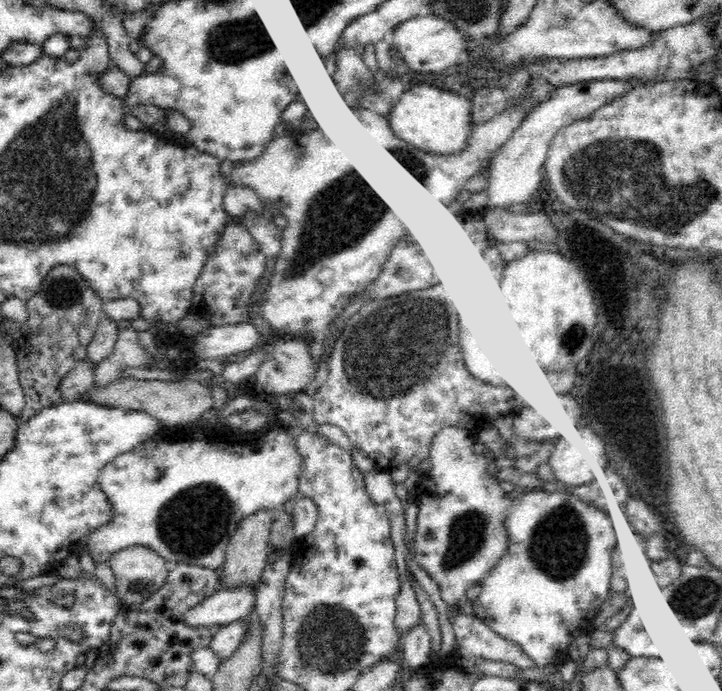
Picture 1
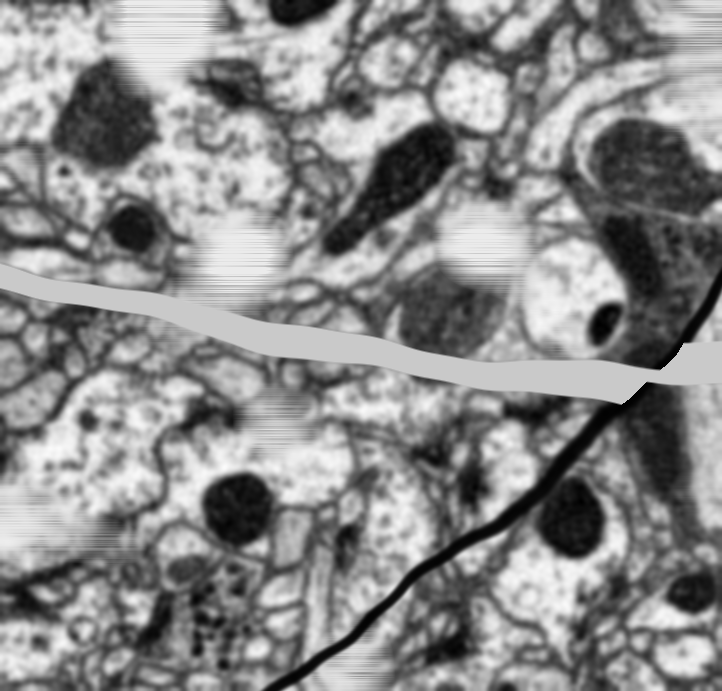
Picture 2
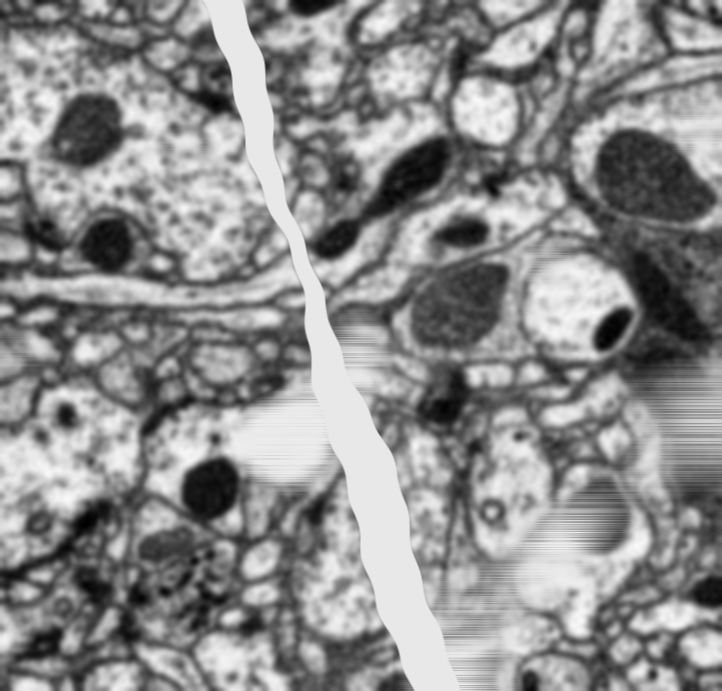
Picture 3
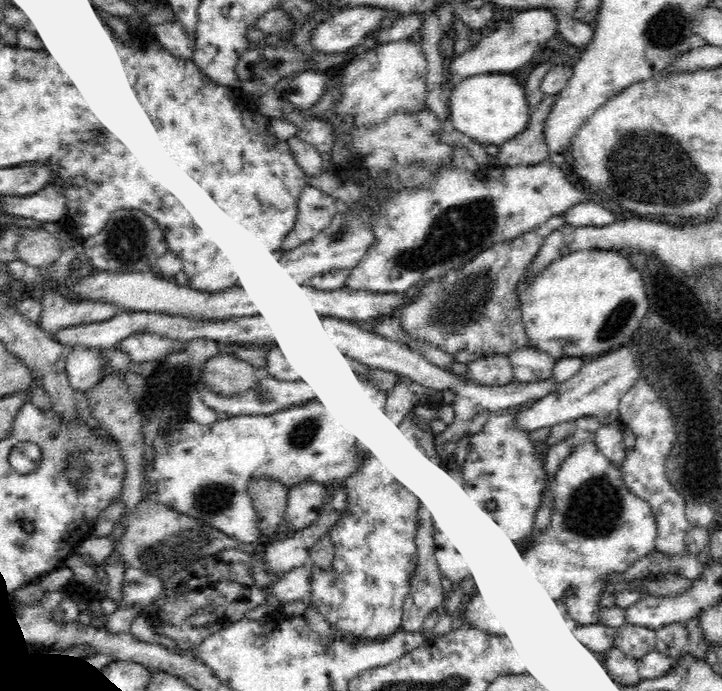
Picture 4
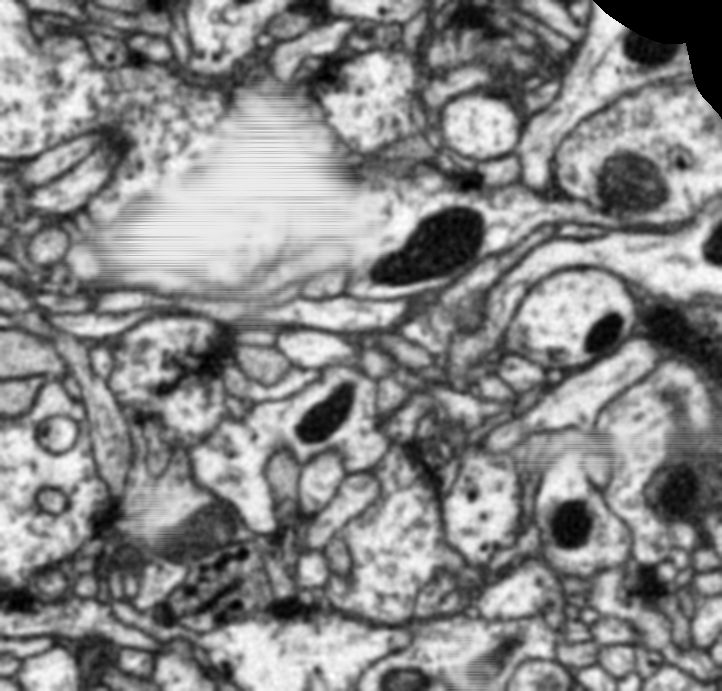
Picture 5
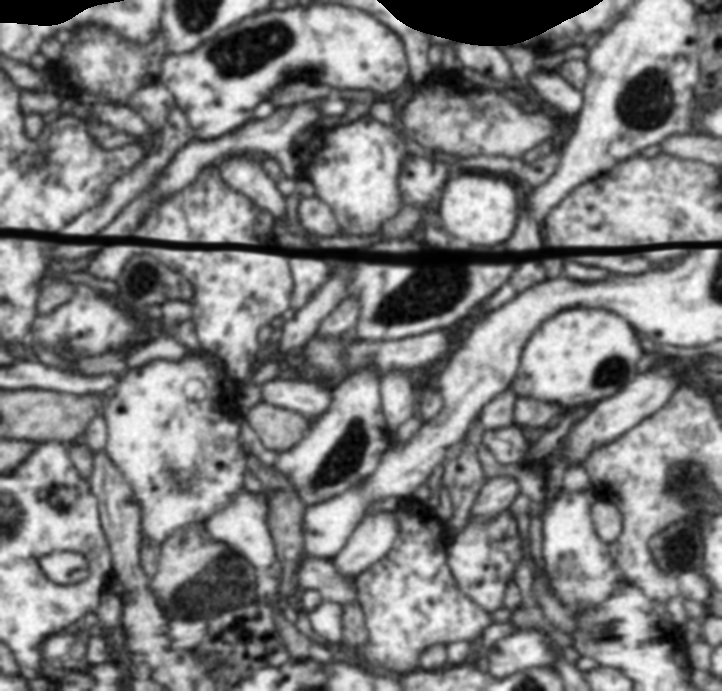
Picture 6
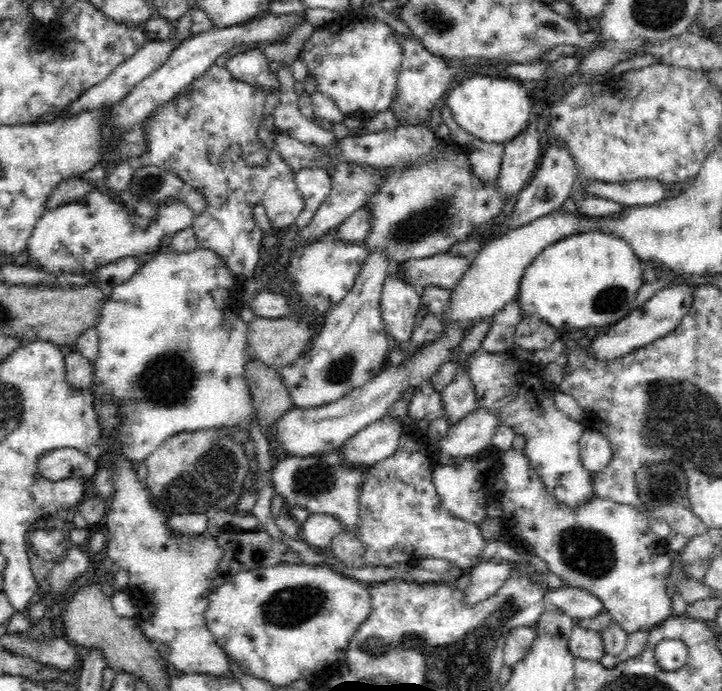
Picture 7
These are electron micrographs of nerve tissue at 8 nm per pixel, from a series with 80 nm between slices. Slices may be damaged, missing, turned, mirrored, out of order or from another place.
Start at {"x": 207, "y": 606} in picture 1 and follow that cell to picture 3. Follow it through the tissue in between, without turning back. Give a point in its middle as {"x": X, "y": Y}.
{"x": 263, "y": 559}

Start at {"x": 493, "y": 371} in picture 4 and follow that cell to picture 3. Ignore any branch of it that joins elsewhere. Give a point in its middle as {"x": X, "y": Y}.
{"x": 483, "y": 374}

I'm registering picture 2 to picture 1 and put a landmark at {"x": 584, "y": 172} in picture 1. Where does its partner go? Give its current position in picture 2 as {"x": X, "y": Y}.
{"x": 610, "y": 152}

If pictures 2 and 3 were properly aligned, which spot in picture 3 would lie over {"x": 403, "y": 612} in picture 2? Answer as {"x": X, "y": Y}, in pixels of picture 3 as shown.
{"x": 434, "y": 594}

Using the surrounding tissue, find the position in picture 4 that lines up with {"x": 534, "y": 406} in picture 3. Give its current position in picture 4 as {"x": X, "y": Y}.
{"x": 529, "y": 401}

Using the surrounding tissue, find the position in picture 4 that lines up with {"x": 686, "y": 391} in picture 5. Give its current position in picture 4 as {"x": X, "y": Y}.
{"x": 705, "y": 377}

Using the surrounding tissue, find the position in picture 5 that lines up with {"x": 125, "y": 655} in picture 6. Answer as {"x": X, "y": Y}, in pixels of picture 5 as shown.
{"x": 114, "y": 589}

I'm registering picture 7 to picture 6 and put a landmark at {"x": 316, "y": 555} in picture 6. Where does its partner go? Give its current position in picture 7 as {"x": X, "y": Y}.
{"x": 305, "y": 463}

